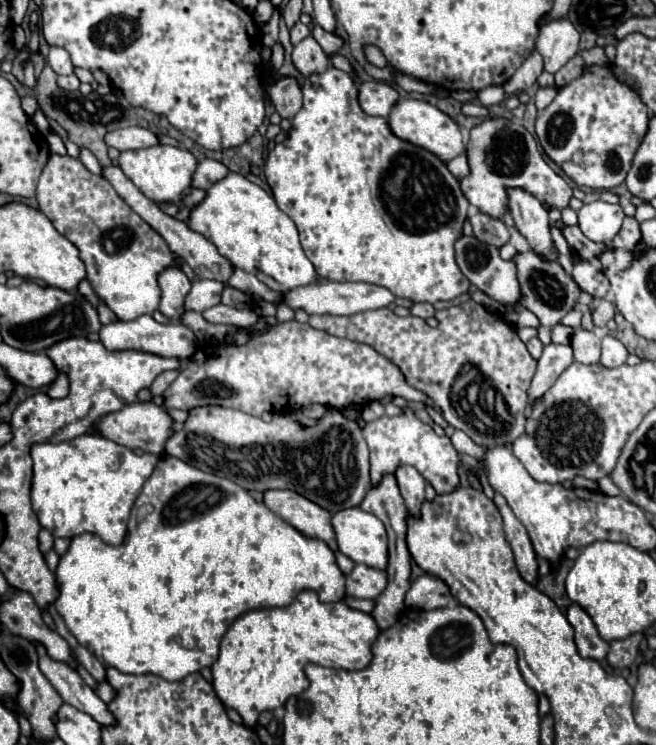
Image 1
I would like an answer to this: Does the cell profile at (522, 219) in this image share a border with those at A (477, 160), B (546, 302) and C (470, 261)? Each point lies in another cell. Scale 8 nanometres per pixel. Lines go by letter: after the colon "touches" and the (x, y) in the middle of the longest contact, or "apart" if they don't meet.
A: touches (529, 192)
B: touches (542, 255)
C: apart

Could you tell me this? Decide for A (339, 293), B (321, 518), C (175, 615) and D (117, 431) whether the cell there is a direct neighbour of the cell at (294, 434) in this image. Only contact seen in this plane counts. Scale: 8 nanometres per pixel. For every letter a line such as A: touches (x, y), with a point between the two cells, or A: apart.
A: apart
B: touches (300, 495)
C: touches (206, 472)
D: touches (165, 442)

